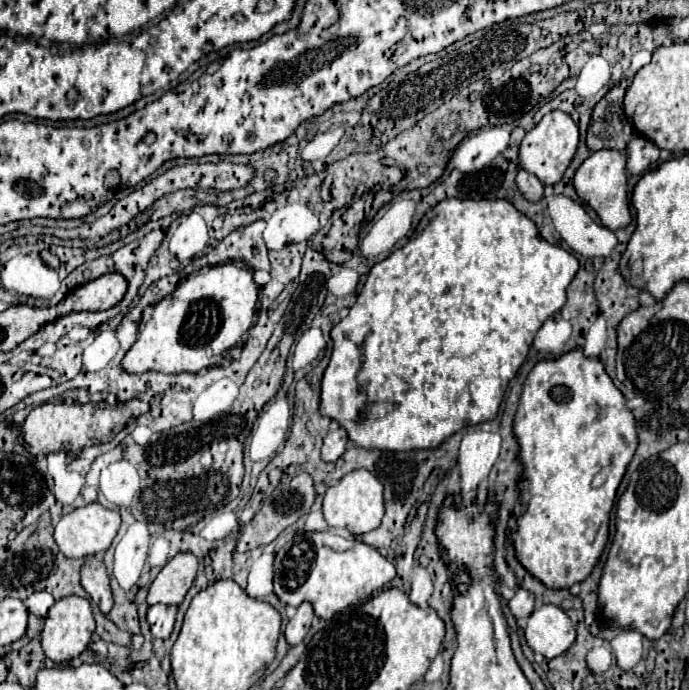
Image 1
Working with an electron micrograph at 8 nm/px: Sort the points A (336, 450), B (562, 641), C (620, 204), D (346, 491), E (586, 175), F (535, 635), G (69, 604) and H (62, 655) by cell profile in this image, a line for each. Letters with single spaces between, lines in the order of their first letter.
A
B F
C E
D
G H

